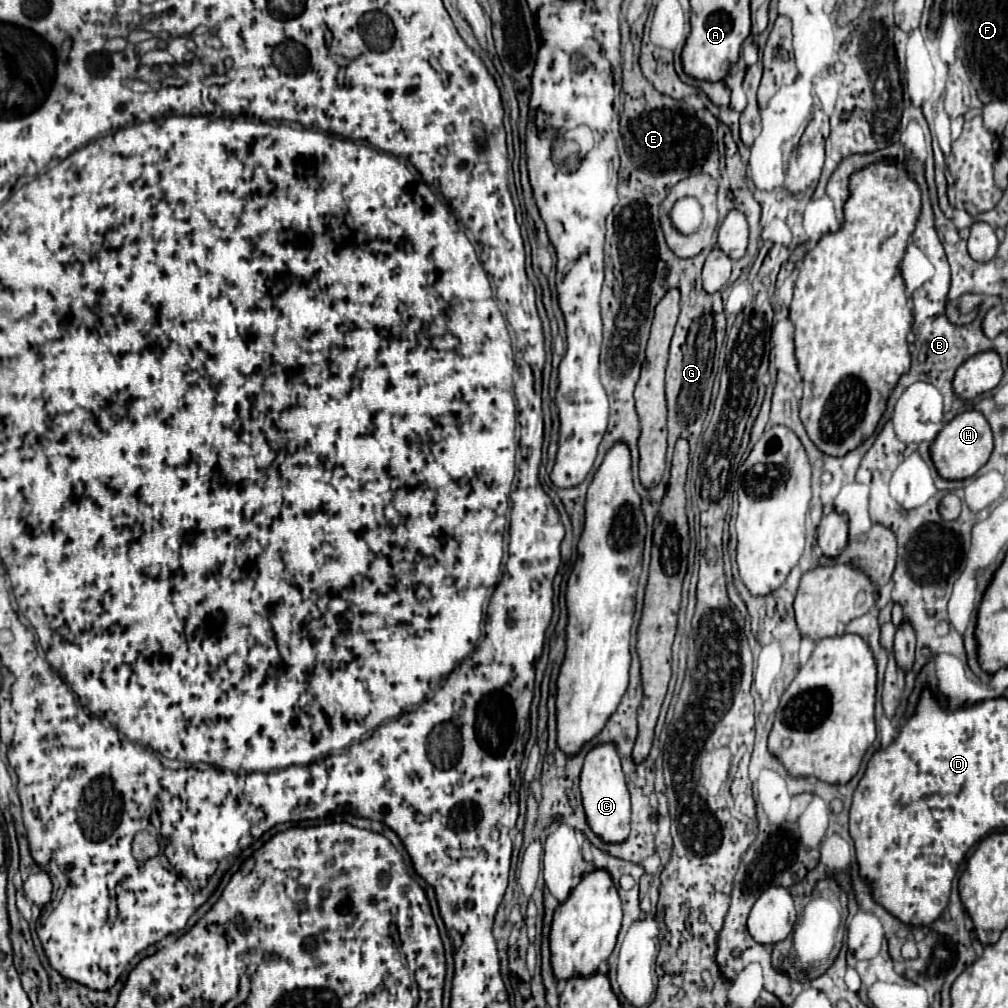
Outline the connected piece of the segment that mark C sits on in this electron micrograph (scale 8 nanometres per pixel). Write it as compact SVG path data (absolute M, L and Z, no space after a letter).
M612 743L594 747L582 767L580 777L580 791L584 813L588 819L590 829L604 841L604 843L622 843L630 835L630 795L626 787L626 777L620 767L620 757Z

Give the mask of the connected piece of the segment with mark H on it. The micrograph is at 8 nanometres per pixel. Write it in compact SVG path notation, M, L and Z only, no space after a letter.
M964 411L956 415L930 445L930 457L938 475L950 481L972 477L982 465L986 465L990 453L992 453L992 431L984 415L978 411Z

